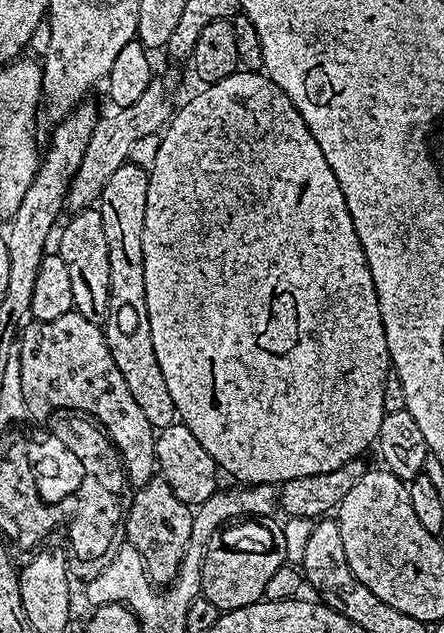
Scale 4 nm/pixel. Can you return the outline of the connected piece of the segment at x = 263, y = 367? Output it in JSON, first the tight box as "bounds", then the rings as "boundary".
{"bounds":[141,71,391,485],"boundary":[[[238,71],[232,73],[227,79],[217,81],[213,85],[206,85],[200,90],[185,106],[178,108],[174,112],[171,123],[166,125],[160,134],[161,142],[159,151],[155,151],[155,163],[148,166],[147,172],[149,182],[147,183],[147,215],[145,216],[145,226],[141,232],[141,242],[143,243],[143,287],[145,288],[145,298],[147,299],[147,315],[149,316],[149,326],[151,327],[151,343],[155,347],[155,355],[159,359],[159,371],[165,373],[167,391],[175,399],[175,407],[179,414],[180,424],[186,425],[203,443],[203,451],[215,459],[218,470],[222,474],[230,473],[237,483],[252,483],[254,485],[274,484],[291,479],[299,479],[303,475],[319,475],[327,471],[335,471],[343,467],[343,463],[358,460],[362,456],[361,452],[365,448],[372,446],[379,435],[380,423],[386,415],[383,407],[383,379],[391,371],[389,352],[387,351],[387,339],[385,338],[385,328],[383,319],[379,311],[379,299],[375,291],[375,283],[371,279],[371,271],[367,267],[367,259],[363,247],[357,240],[353,230],[353,220],[347,213],[347,203],[343,191],[339,187],[339,179],[335,179],[335,171],[327,167],[327,159],[323,151],[319,151],[319,143],[315,143],[315,135],[303,123],[303,115],[287,99],[285,92],[261,71]]]}

